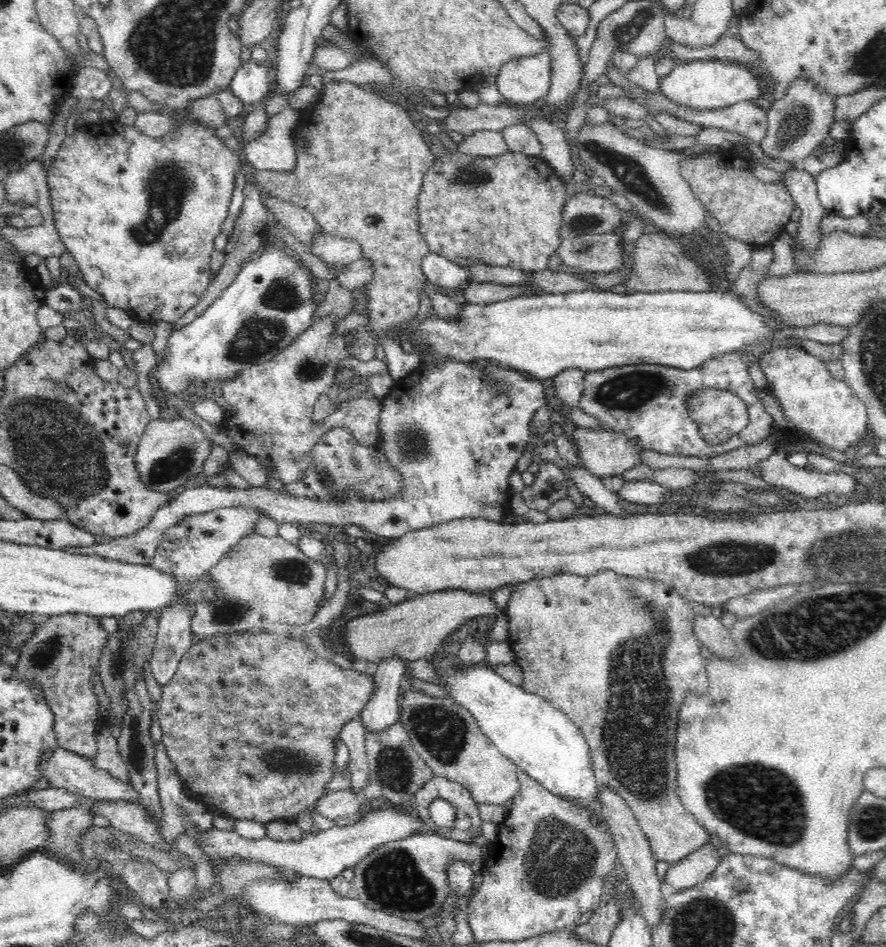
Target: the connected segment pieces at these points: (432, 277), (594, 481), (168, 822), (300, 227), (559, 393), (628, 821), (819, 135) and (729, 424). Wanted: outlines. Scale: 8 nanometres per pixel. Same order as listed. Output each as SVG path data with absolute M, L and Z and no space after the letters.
M427 254L422 259L421 269L430 283L446 289L459 289L470 280L466 270L441 254Z
M579 464L570 465L569 469L565 472L565 476L571 478L579 492L584 494L584 496L588 496L592 502L603 508L604 512L612 516L619 516L620 518L630 514L618 501L617 492L608 490L602 483L601 478L592 474L586 467L582 468Z
M156 743L155 762L157 767L158 790L160 793L160 805L162 805L162 820L160 820L160 833L166 843L173 845L174 839L185 832L185 826L190 823L198 825L203 830L208 830L213 826L214 812L208 810L202 801L191 800L186 793L182 779L179 777L176 766L170 761L166 747L162 743Z
M274 195L265 198L263 202L268 207L267 210L276 217L280 226L283 226L284 229L309 248L311 247L311 236L314 233L322 234L314 216L300 206L295 206L292 202L287 202Z
M568 368L556 374L552 379L553 390L560 402L562 414L568 412L570 408L580 408L580 398L582 398L582 390L584 390L584 374L583 370L577 368Z
M598 786L598 801L602 805L602 813L608 819L608 828L615 839L617 846L617 859L620 860L626 872L626 880L630 883L630 888L636 894L638 903L642 905L644 918L649 926L658 926L662 920L664 907L666 905L667 892L663 882L656 873L656 859L652 856L650 843L642 829L638 826L632 810L612 789L607 786Z
M798 78L788 86L786 96L774 101L767 111L767 131L760 142L762 152L790 168L801 168L812 151L827 137L830 126L835 122L834 107L835 96L821 92L807 78Z
M700 390L686 400L686 407L707 443L731 442L750 422L746 403L729 390Z

